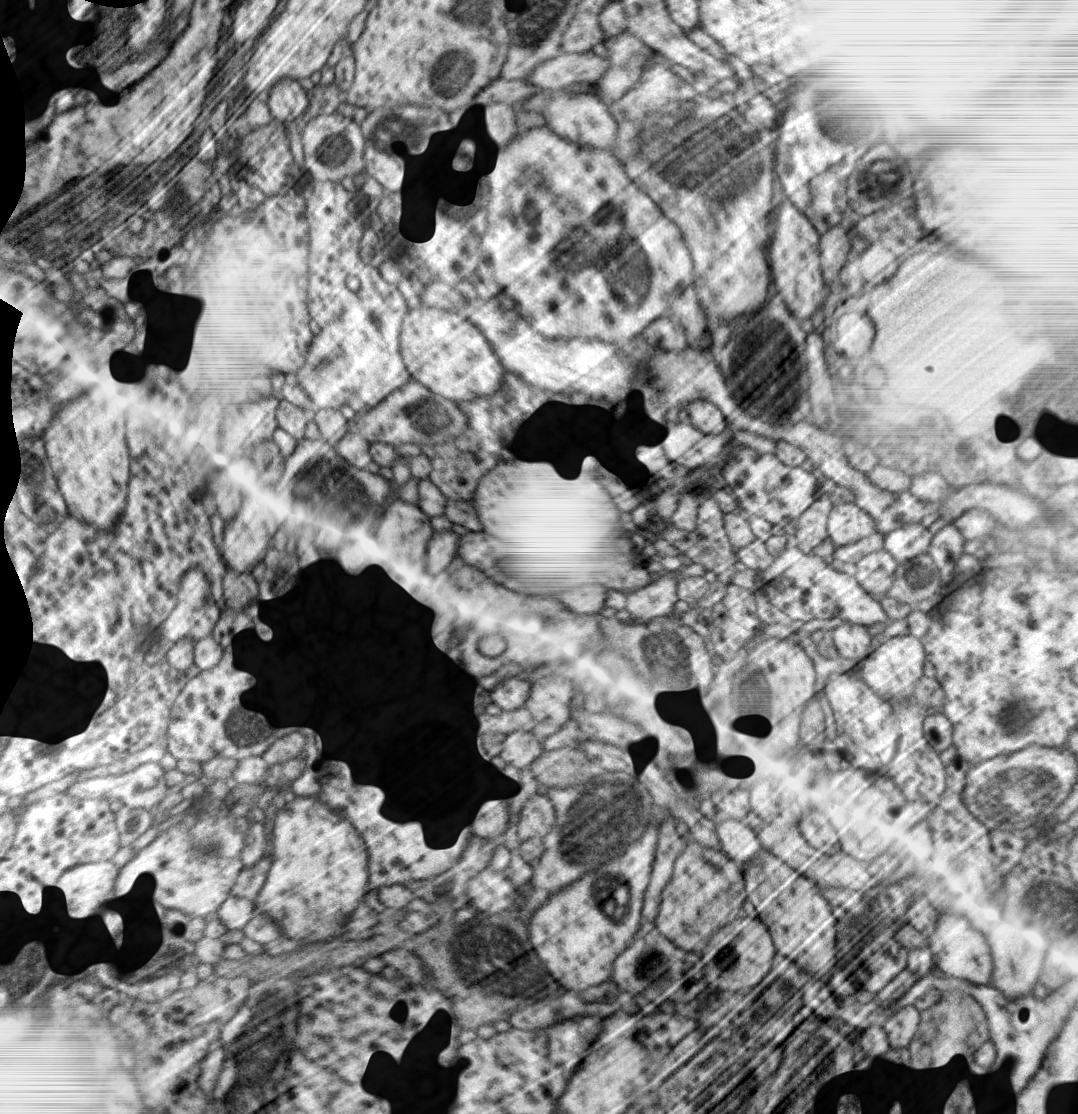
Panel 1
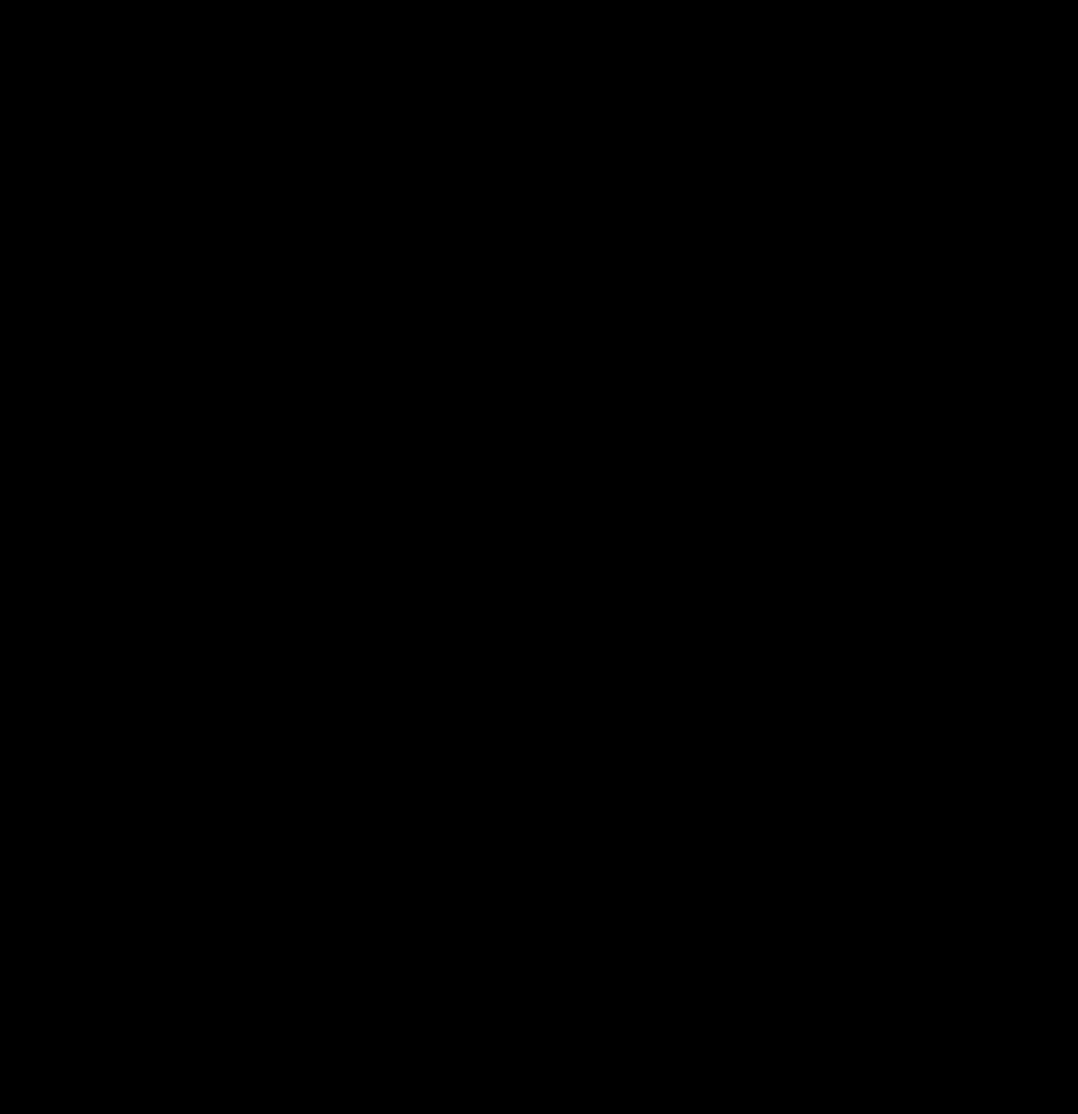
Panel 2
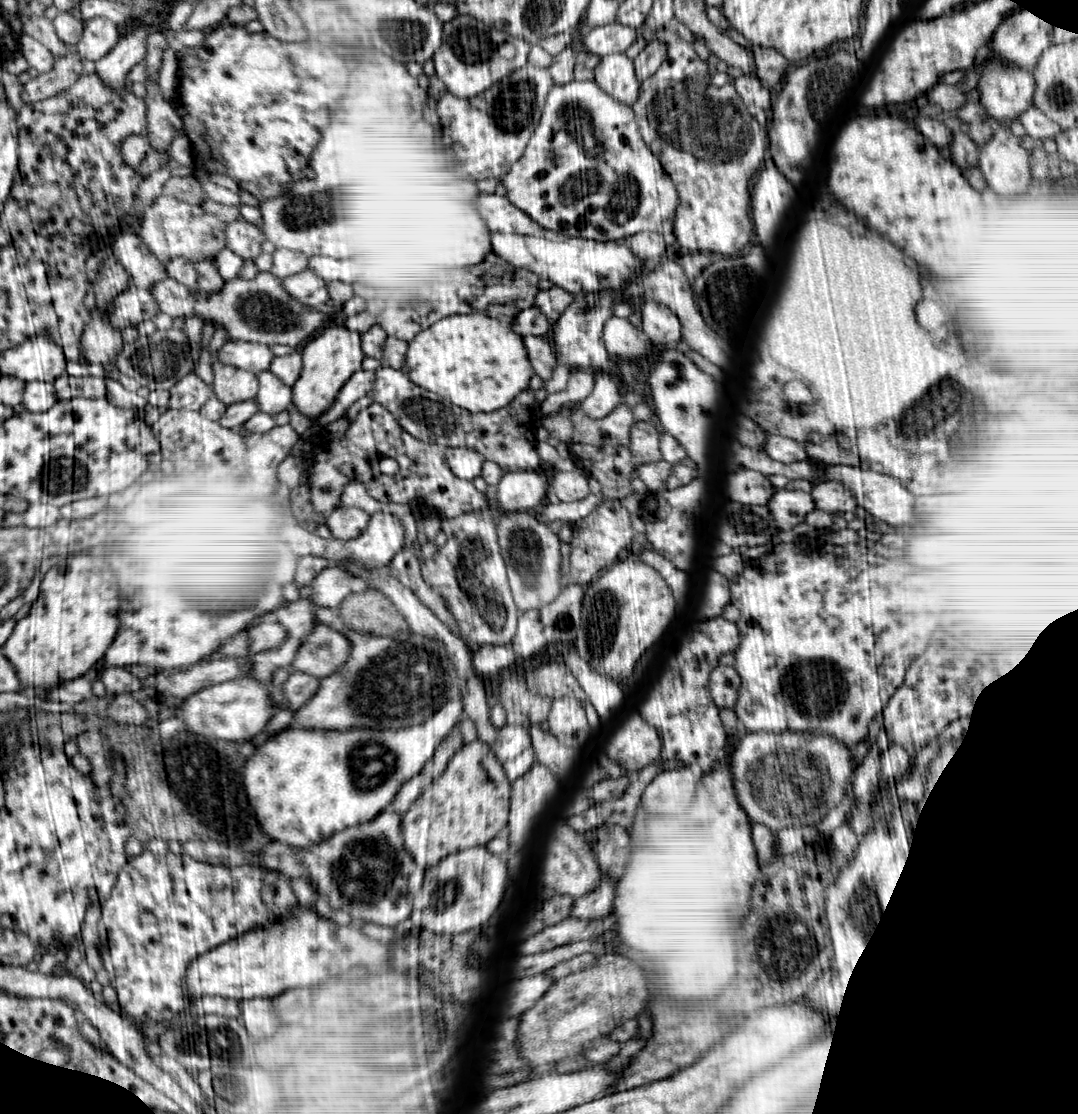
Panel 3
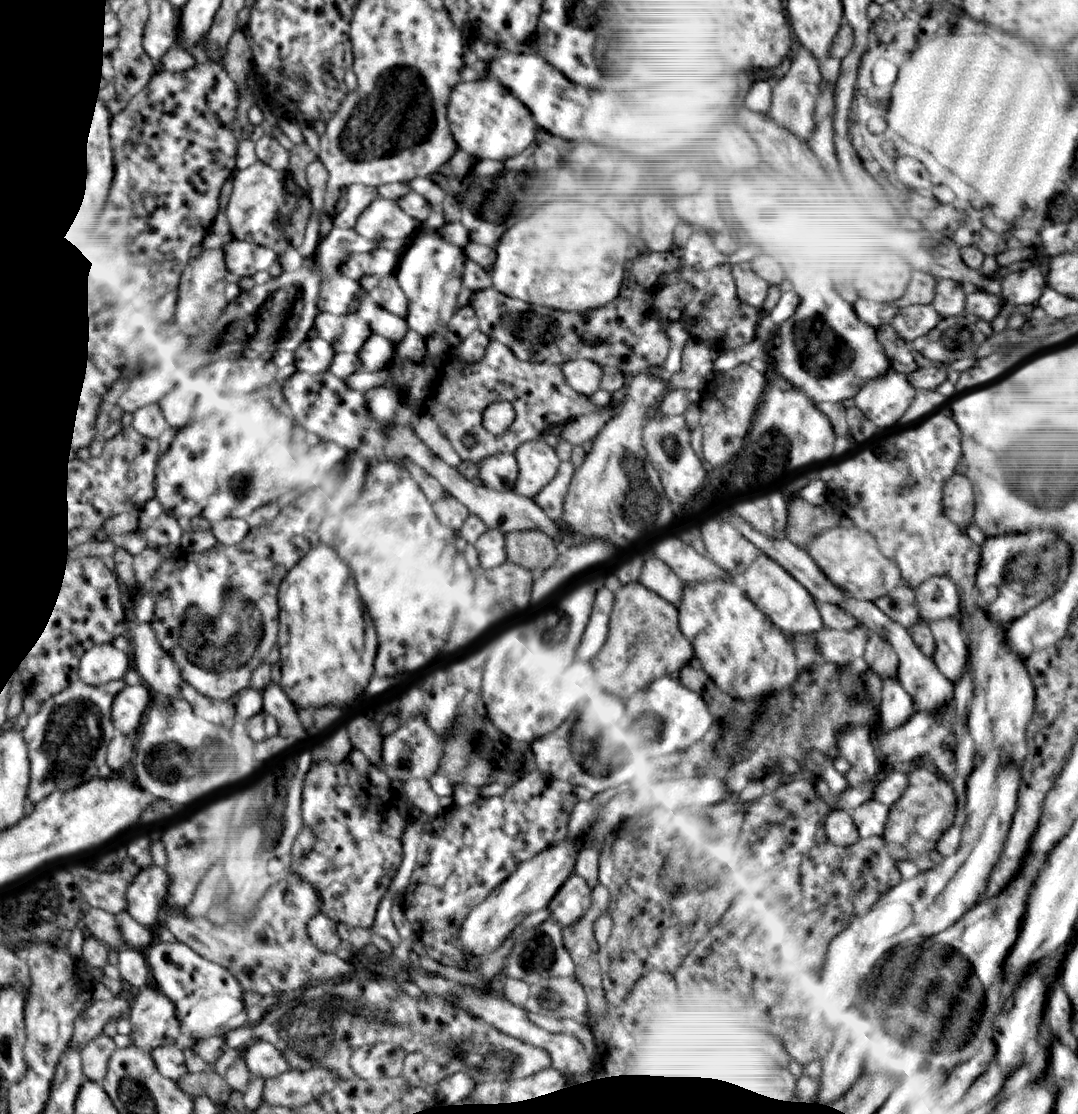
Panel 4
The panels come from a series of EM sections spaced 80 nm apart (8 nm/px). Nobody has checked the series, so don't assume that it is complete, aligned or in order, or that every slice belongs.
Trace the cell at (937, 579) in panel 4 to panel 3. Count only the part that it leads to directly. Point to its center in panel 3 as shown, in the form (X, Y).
(671, 794)

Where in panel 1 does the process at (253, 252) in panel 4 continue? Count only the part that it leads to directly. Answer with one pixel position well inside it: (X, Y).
(319, 492)

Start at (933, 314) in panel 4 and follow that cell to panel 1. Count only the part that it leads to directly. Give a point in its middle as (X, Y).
(876, 573)

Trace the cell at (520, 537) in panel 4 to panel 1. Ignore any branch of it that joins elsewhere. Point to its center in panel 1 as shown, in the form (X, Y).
(560, 769)

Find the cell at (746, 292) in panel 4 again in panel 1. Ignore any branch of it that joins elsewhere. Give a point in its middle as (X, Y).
(738, 528)

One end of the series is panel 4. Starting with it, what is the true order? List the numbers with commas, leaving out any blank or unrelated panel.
4, 3, 1

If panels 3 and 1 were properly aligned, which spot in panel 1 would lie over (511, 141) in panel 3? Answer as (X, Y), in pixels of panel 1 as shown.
(462, 217)

